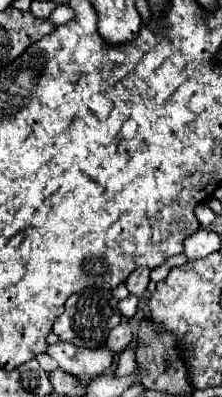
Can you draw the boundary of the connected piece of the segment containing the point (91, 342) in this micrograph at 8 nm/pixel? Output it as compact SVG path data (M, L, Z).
M85 288L67 300L65 312L53 324L53 332L63 342L71 342L83 348L99 348L105 346L109 332L119 322L121 322L121 312L117 308L117 298L113 296L113 292L105 288Z

